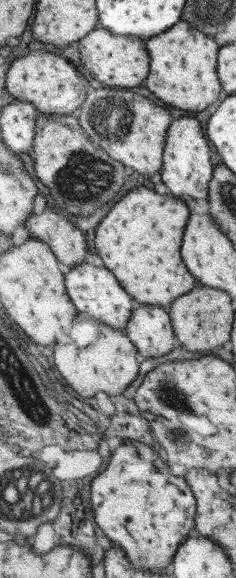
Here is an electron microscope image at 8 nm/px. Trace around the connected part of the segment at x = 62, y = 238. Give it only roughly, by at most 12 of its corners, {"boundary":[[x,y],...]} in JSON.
{"boundary":[[57,208],[31,212],[24,229],[63,269],[82,263],[84,235]]}

